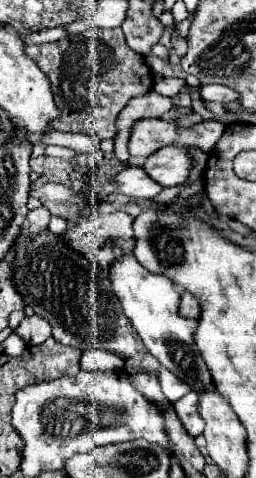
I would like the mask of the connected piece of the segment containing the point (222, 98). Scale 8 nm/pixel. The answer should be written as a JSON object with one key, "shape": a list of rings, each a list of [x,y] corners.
{"shape":[[[202,85],[200,87],[200,101],[202,103],[216,101],[220,105],[226,105],[226,103],[236,101],[236,99],[238,99],[238,95],[230,87],[224,87],[224,85]]]}

